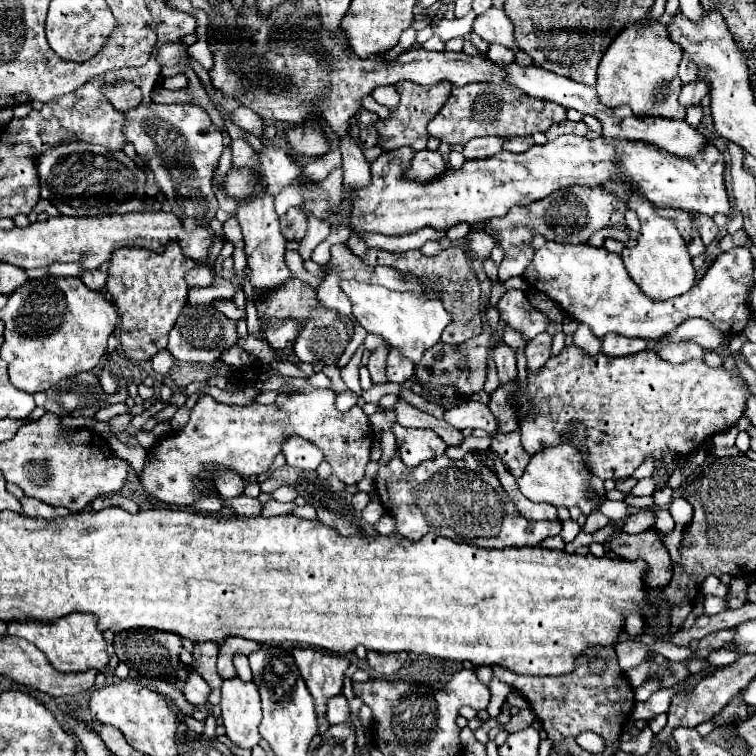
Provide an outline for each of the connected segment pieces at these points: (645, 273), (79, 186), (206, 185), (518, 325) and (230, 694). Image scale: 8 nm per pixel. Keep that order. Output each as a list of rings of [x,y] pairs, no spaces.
[[[632,193],[632,197],[628,199],[628,207],[634,209],[640,219],[640,233],[636,245],[626,247],[622,251],[622,261],[634,283],[644,291],[646,297],[658,301],[666,301],[682,293],[688,293],[696,283],[696,271],[692,267],[692,257],[686,249],[686,243],[678,233],[674,221],[656,215],[654,205],[642,199],[640,193]]]
[[[62,143],[38,157],[40,197],[50,199],[62,215],[132,213],[144,207],[146,175],[122,151],[110,151],[90,143]]]
[[[190,103],[178,105],[138,105],[136,111],[126,113],[124,135],[134,143],[134,149],[154,173],[154,181],[172,205],[172,213],[182,219],[186,231],[200,225],[210,225],[216,217],[218,201],[212,187],[212,175],[222,155],[222,133],[212,123],[208,113]]]
[[[508,289],[500,297],[496,309],[498,309],[500,319],[504,321],[504,325],[512,327],[520,335],[524,335],[528,341],[534,339],[538,333],[544,333],[546,331],[546,321],[536,321],[536,315],[544,315],[544,313],[542,311],[536,311],[528,303],[524,291]]]
[[[238,677],[222,683],[222,721],[226,737],[242,749],[252,749],[260,741],[258,723],[262,719],[260,695],[254,683],[244,683]]]

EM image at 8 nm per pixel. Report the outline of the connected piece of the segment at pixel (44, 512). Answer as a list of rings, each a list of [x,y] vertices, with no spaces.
[[[24,497],[22,499],[22,509],[26,515],[32,515],[32,517],[44,517],[44,519],[54,519],[54,517],[66,517],[70,515],[70,511],[66,507],[50,507],[38,499],[30,499],[30,497]]]

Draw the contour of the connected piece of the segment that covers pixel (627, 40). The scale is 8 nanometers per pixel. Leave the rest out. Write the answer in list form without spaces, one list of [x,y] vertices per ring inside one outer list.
[[[648,19],[630,23],[630,27],[610,43],[598,65],[598,97],[606,107],[630,105],[634,115],[684,119],[686,109],[678,103],[682,89],[682,81],[678,77],[680,59],[682,49],[670,39],[662,23]]]

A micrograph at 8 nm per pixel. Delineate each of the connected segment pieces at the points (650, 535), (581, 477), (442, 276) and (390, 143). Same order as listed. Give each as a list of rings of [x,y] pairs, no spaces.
[[[646,529],[636,535],[620,533],[610,541],[612,551],[620,559],[644,559],[648,563],[646,583],[650,587],[664,587],[672,579],[672,561],[660,535],[654,529]]]
[[[562,441],[560,445],[544,449],[538,455],[532,455],[524,475],[518,479],[518,487],[530,501],[536,503],[550,503],[554,507],[578,505],[586,515],[598,509],[594,503],[590,503],[584,497],[584,491],[588,489],[588,471],[584,467],[582,455],[576,451],[576,447],[570,441]]]
[[[460,247],[444,249],[442,253],[438,253],[434,257],[426,257],[420,251],[410,251],[408,255],[406,253],[390,255],[386,251],[366,249],[364,261],[368,265],[388,265],[388,267],[396,267],[396,269],[406,271],[406,273],[422,275],[432,289],[442,291],[442,303],[444,303],[446,311],[450,315],[454,315],[454,321],[442,333],[442,341],[464,343],[464,341],[468,341],[474,335],[480,335],[484,331],[484,321],[482,321],[482,311],[480,311],[480,285],[478,285],[474,271],[470,269],[470,259],[466,257],[466,253]]]
[[[410,81],[398,83],[396,91],[400,95],[400,103],[394,109],[390,109],[388,119],[384,119],[384,121],[378,119],[374,123],[374,127],[378,131],[378,137],[380,137],[378,147],[382,147],[384,151],[398,149],[402,145],[408,145],[414,151],[426,149],[426,141],[430,137],[428,131],[426,131],[426,125],[436,115],[436,111],[442,109],[442,105],[446,103],[446,99],[450,95],[450,89],[452,89],[450,83],[440,83],[440,85],[432,85],[432,87],[422,87],[422,85],[416,85],[416,83],[410,83]]]

